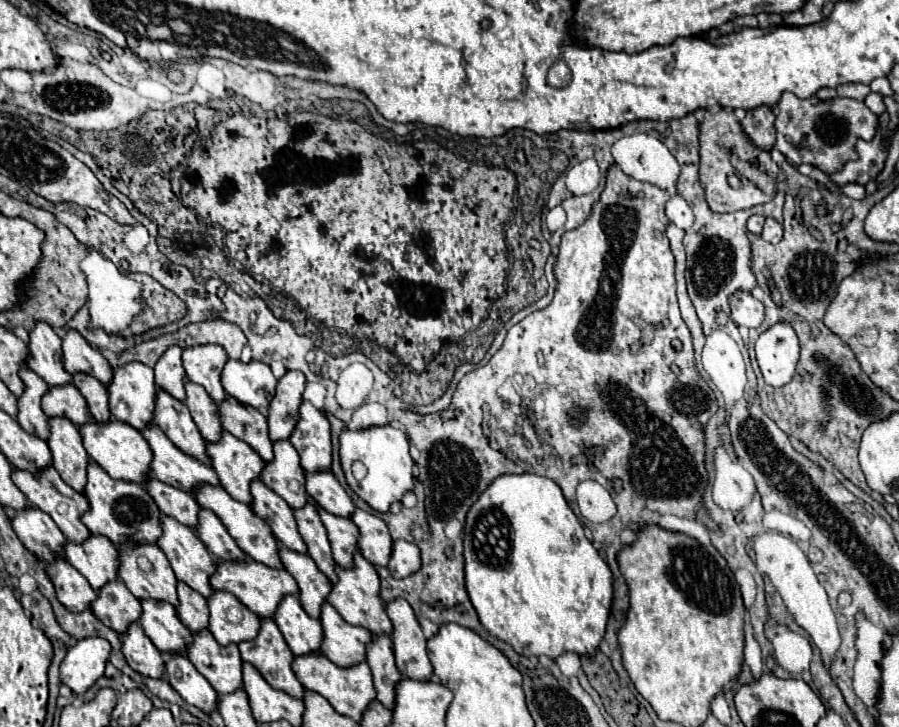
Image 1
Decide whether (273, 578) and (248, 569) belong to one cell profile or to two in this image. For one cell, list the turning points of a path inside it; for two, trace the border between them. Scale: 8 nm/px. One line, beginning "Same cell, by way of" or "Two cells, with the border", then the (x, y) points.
Same cell, by way of (261, 577)

